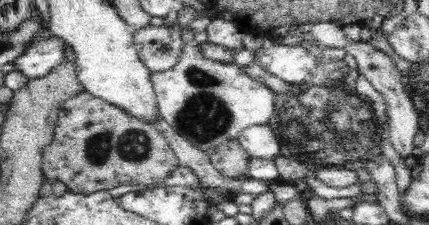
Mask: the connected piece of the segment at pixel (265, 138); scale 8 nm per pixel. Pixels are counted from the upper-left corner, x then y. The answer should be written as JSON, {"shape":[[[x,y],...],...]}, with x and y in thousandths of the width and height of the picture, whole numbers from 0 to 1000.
{"shape":[[[625,551],[583,560],[552,618],[583,698],[636,711],[653,689],[650,613]]]}

